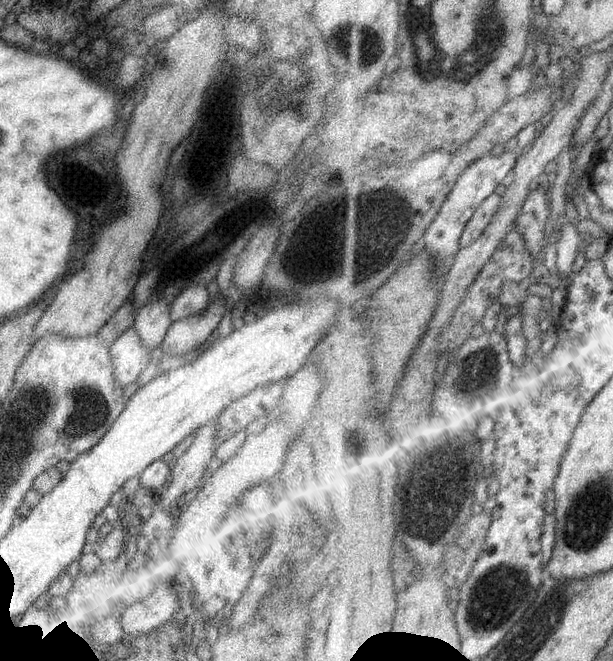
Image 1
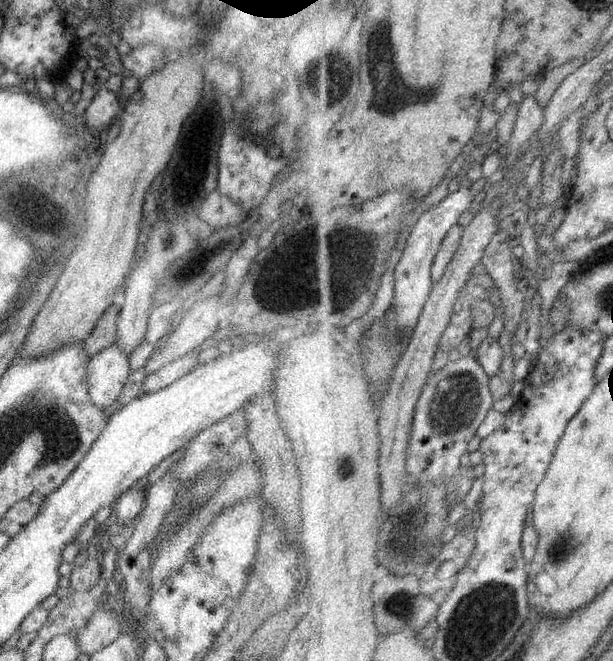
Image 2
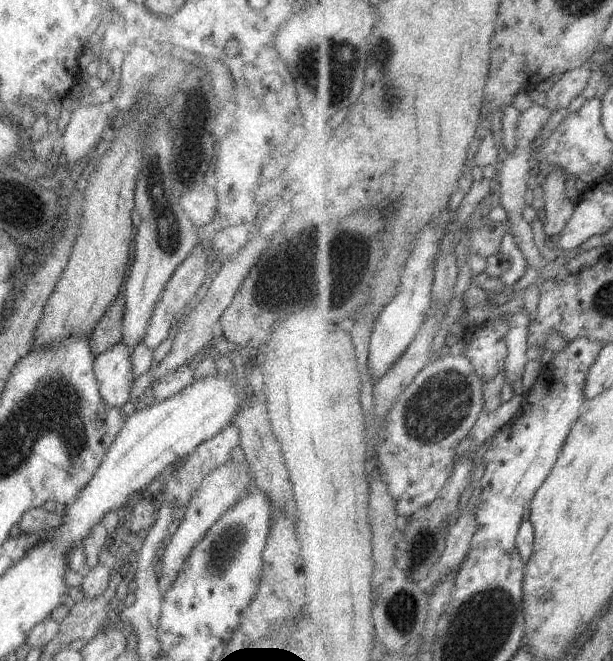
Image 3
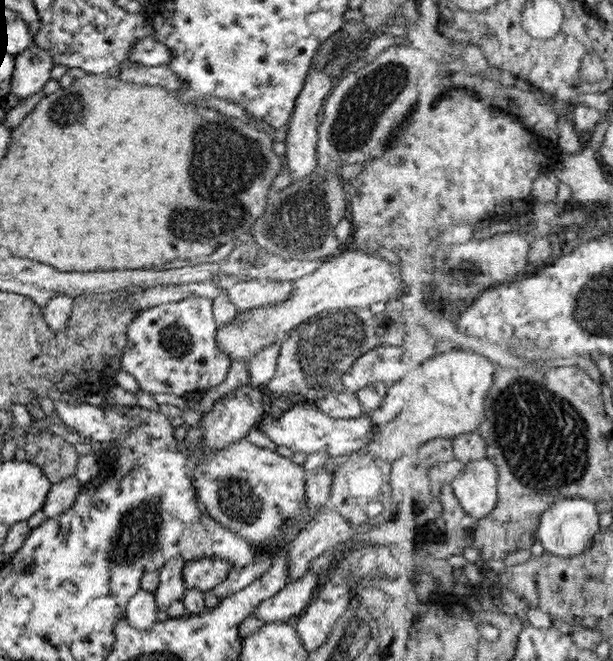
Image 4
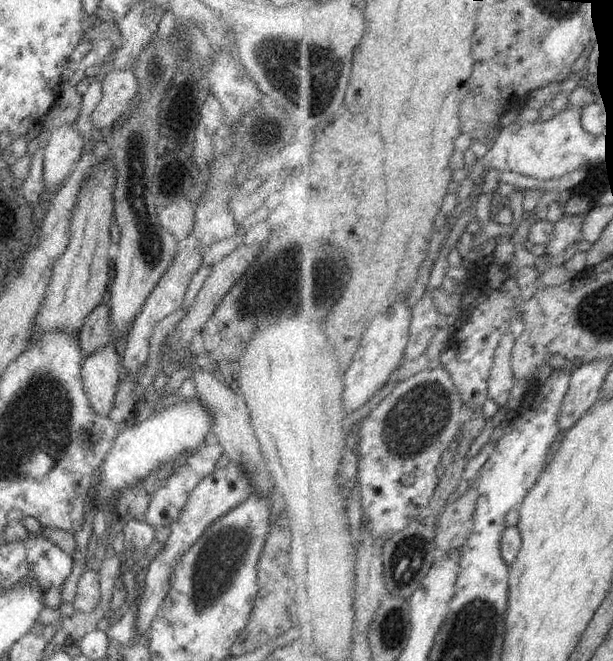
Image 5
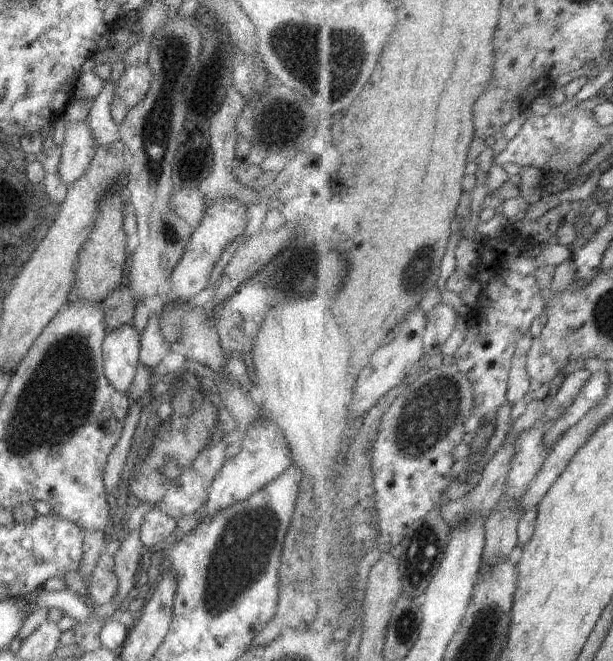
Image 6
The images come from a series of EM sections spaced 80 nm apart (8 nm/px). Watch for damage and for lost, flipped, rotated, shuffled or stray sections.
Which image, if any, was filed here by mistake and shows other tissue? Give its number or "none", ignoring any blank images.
4

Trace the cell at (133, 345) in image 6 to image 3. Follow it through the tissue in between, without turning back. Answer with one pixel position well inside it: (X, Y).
(113, 367)

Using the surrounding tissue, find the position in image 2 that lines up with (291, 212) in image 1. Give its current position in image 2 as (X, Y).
(264, 246)

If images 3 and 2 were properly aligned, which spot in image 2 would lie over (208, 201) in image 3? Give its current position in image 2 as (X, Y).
(212, 205)

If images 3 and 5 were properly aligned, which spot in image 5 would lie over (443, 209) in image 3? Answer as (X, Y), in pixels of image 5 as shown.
(425, 219)

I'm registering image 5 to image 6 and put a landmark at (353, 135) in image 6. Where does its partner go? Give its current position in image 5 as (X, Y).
(334, 146)

